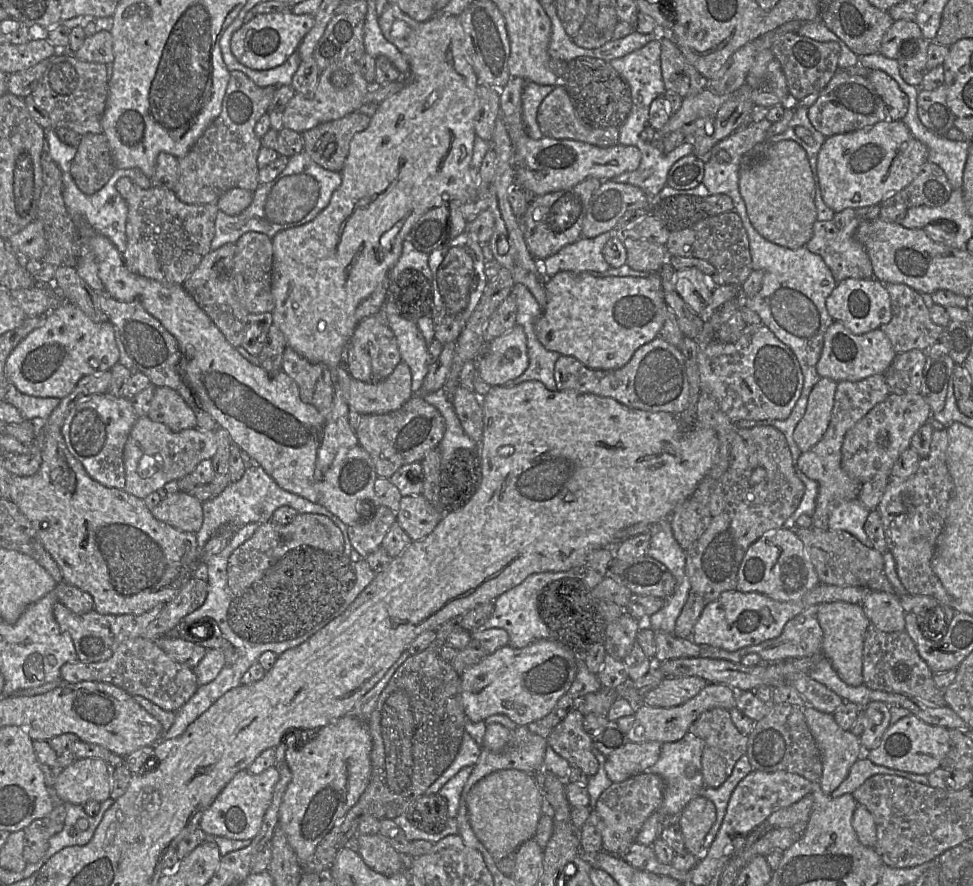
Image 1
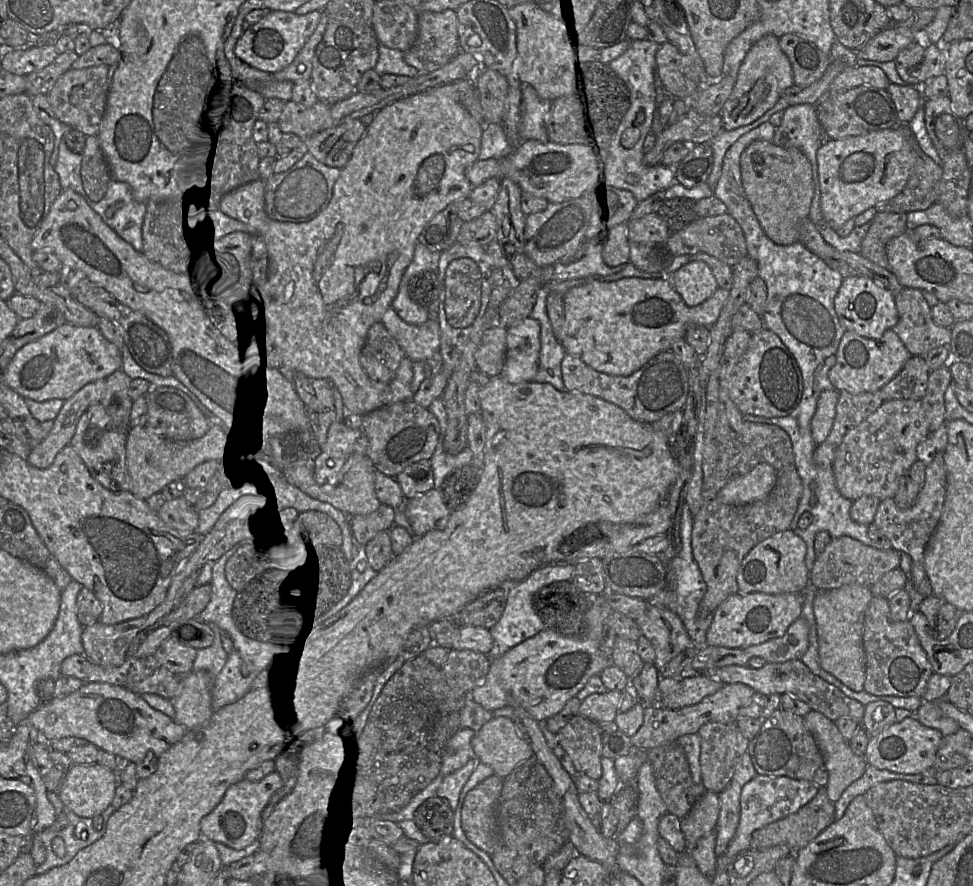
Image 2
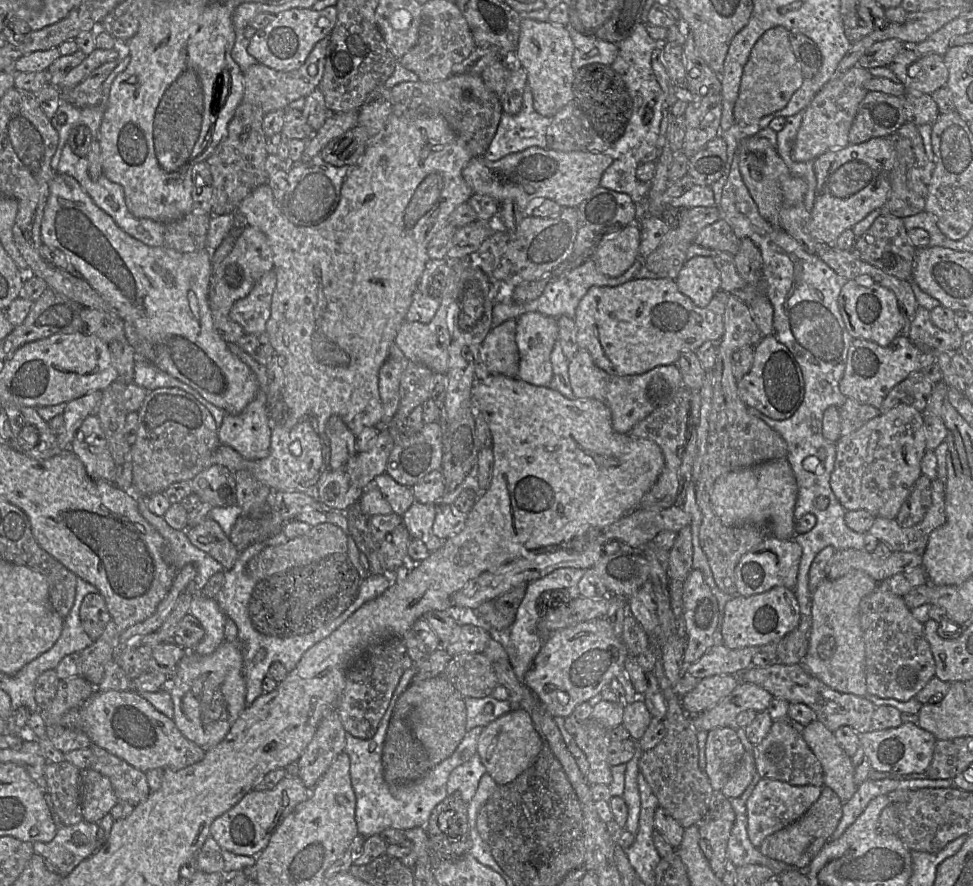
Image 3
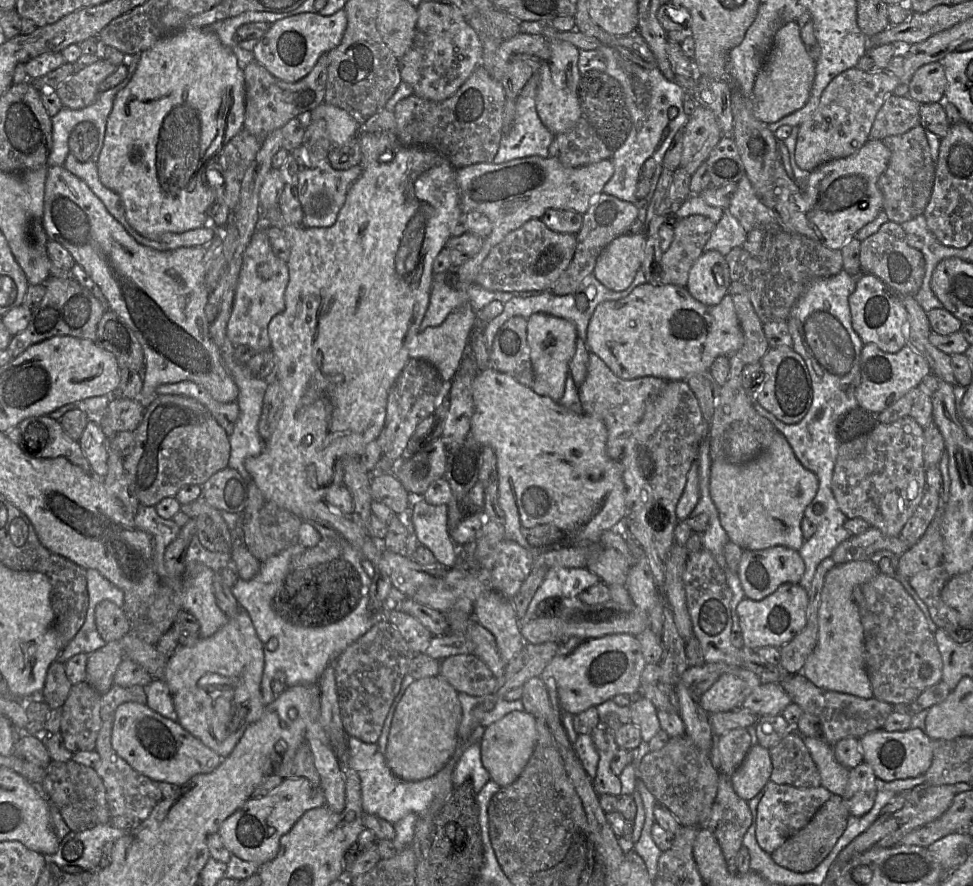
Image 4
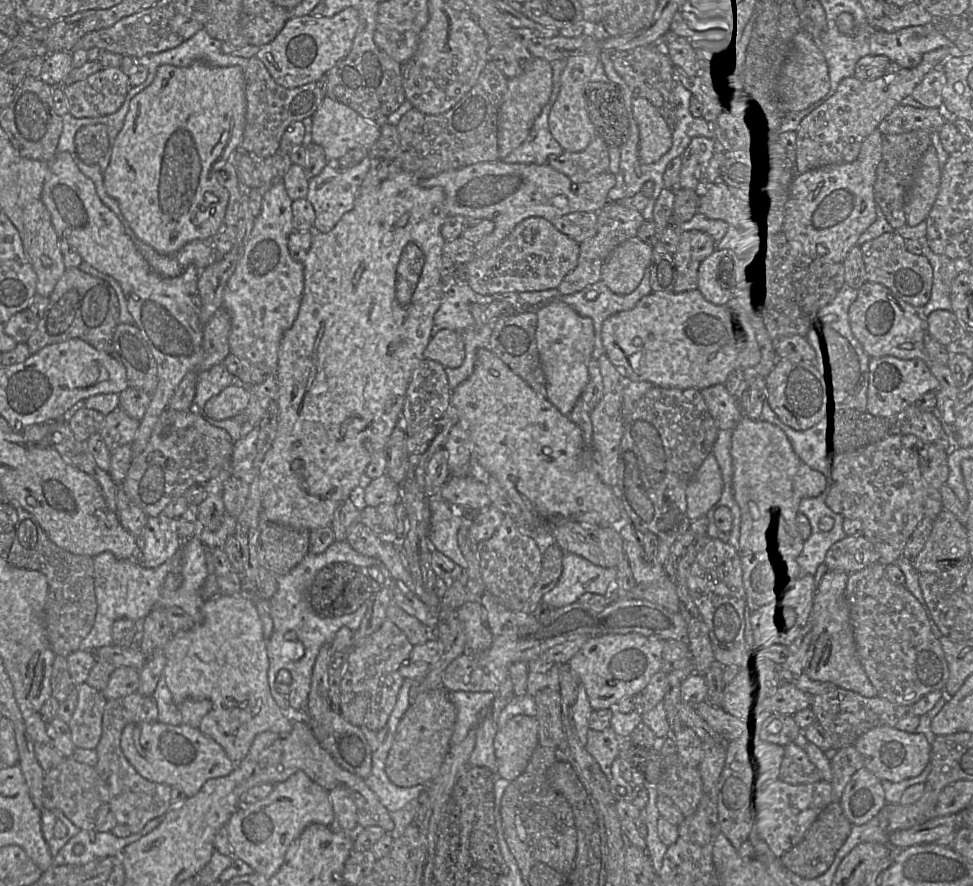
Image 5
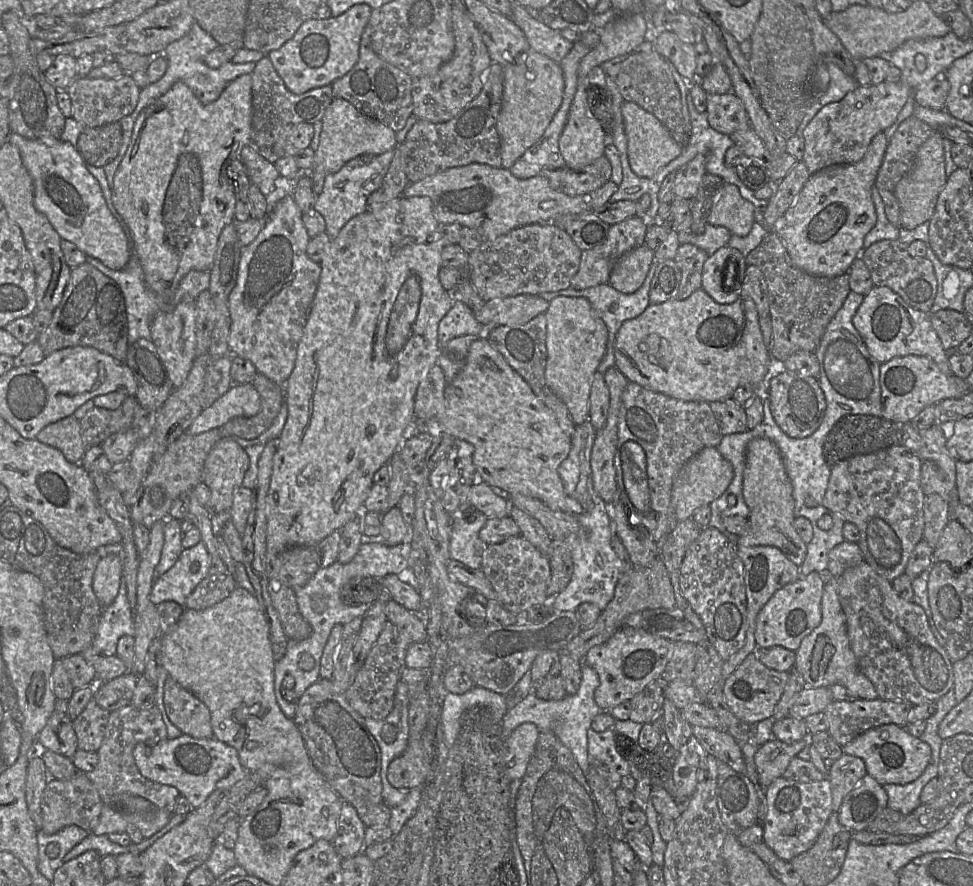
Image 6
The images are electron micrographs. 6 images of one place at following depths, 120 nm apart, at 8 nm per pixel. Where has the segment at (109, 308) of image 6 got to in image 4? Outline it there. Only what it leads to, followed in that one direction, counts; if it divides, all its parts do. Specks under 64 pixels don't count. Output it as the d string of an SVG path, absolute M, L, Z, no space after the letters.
M74 277L49 278L45 284L46 292L32 311L25 330L12 336L7 350L13 358L28 347L55 336L72 336L96 342L97 326L106 310L102 303Z

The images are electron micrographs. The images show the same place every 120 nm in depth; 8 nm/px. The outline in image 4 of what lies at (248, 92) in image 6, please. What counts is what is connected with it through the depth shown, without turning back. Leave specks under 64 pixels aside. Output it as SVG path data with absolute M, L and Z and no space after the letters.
M188 28L179 31L158 40L151 48L140 54L132 78L115 96L112 110L107 119L104 143L97 159L101 183L120 196L124 204L126 220L133 229L144 237L154 240L167 232L182 233L211 225L207 210L215 201L215 192L206 183L204 171L208 163L218 163L217 159L224 146L244 129L244 114L245 80L243 70L238 67L237 58L232 49L225 46L210 28Z

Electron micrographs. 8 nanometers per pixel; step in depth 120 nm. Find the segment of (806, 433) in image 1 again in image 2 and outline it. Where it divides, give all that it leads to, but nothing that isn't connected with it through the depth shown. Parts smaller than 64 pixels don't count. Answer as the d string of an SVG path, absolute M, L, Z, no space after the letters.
M836 389L825 390L818 397L816 411L811 421L811 433L817 445L826 440L832 429L838 399L839 391Z

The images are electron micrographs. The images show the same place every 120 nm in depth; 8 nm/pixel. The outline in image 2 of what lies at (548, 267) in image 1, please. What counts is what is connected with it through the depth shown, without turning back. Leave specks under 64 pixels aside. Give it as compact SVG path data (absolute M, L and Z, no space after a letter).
M601 246L589 247L585 255L567 264L554 263L554 273L550 283L567 280L588 279L593 276L608 276L620 272L626 265L608 266L601 254Z

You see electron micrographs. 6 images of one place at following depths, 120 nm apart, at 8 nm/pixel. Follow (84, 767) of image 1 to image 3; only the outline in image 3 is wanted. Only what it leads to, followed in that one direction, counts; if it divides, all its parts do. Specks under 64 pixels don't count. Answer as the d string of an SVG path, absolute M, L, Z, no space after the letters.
M94 769L81 770L83 820L98 823L118 802L110 780Z

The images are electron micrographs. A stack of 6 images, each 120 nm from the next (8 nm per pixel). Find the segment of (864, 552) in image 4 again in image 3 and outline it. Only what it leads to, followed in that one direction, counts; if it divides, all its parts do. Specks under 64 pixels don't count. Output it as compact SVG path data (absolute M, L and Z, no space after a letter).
M938 477L932 483L932 503L921 522L903 528L896 519L876 517L868 534L885 542L892 552L923 555L930 534L945 523L945 483Z

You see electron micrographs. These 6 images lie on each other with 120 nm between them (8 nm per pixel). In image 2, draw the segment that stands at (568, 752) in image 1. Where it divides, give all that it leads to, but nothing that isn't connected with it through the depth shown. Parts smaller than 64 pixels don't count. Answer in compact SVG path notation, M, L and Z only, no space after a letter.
M575 715L556 734L558 745L571 758L578 774L593 780L602 776L602 733L598 723Z

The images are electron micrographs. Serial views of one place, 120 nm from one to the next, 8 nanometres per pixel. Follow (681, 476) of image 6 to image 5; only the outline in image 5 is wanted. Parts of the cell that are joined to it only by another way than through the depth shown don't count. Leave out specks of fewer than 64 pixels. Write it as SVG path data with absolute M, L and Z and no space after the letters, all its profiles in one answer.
M712 453L703 460L685 489L686 517L691 521L706 516L721 497L723 479Z

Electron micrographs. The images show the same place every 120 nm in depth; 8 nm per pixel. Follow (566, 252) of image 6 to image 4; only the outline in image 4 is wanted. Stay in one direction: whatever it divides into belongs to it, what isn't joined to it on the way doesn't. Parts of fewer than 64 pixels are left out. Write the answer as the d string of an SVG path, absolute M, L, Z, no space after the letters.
M531 219L491 249L475 283L487 290L501 292L551 290L554 282L570 265L576 245L576 235L550 230L540 219Z

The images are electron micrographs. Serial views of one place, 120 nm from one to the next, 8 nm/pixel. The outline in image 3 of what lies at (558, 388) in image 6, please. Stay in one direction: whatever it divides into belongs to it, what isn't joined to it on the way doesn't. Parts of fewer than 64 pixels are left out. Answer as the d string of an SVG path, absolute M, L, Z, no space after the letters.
M538 312L520 316L516 328L520 355L517 378L534 386L549 387L553 378L550 357L557 341L557 319Z

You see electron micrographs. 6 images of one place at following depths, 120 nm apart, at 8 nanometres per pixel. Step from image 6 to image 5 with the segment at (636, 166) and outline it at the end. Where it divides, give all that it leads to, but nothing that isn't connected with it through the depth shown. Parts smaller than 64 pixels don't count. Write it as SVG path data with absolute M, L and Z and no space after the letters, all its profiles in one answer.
M633 97L631 104L639 128L639 159L643 164L653 164L671 149L672 131L647 99Z

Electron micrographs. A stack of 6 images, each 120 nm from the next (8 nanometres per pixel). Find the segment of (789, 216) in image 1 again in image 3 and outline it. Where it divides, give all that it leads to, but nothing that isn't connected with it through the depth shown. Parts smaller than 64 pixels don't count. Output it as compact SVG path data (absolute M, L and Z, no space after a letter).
M751 136L738 146L739 170L760 215L774 228L780 228L779 213L783 207L804 202L807 183L791 173L777 150L766 138Z

